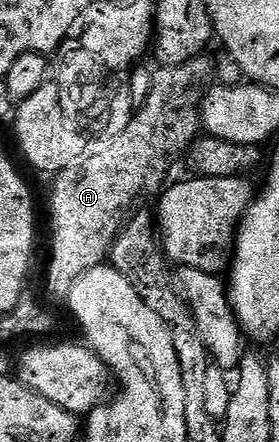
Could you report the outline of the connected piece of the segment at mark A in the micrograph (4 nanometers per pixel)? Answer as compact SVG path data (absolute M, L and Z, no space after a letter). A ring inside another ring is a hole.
M200 55L179 65L156 68L152 72L152 85L145 103L134 112L123 133L98 138L82 155L75 157L75 161L56 172L53 196L49 199L49 219L53 222L53 236L49 239L49 287L55 294L68 296L69 290L75 281L79 281L79 277L83 277L83 273L102 266L108 260L109 250L130 210L128 207L140 195L164 188L170 178L169 165L180 154L182 156L200 136L200 105L204 99L207 79L213 75L213 63L206 57Z

